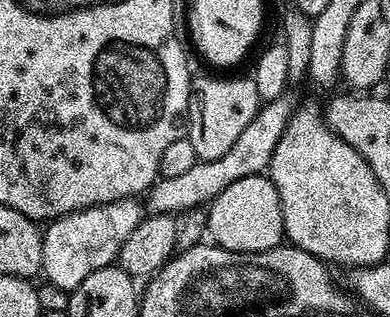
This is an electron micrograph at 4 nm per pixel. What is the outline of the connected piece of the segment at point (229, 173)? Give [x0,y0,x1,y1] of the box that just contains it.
[147,95,295,215]

